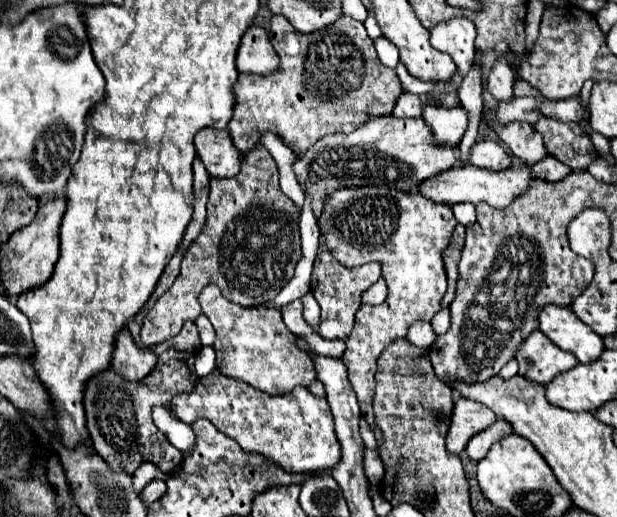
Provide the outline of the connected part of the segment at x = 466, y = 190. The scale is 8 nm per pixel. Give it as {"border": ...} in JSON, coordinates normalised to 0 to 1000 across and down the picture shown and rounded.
{"border":[[[885,302],[882,309],[875,309],[862,321],[827,321],[827,325],[810,329],[810,333],[759,317],[759,321],[736,321],[726,333],[716,333],[713,340],[703,340],[700,348],[690,348],[690,356],[681,356],[681,375],[687,375],[690,383],[697,383],[703,391],[713,391],[713,395],[739,395],[739,391],[775,395],[775,391],[788,391],[801,402],[820,402],[840,379],[856,371],[862,348],[875,344],[875,348],[885,348],[885,352],[904,352],[904,348],[917,344],[921,337],[924,337],[924,321],[917,321],[914,313],[908,313],[898,302]]]}

